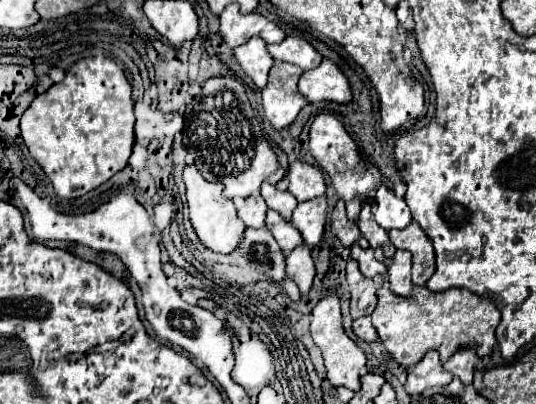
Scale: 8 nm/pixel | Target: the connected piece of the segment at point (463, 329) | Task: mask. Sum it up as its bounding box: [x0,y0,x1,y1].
[372,275,500,369]

